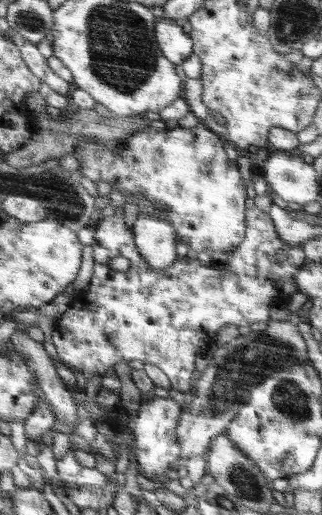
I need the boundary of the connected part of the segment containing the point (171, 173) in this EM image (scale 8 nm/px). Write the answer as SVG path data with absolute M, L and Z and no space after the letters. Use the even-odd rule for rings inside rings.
M200 121L198 125L193 128L184 128L184 127L175 127L174 129L165 128L164 130L158 131L151 126L149 126L146 130L141 130L141 132L135 132L131 138L127 138L123 144L121 144L121 150L109 150L109 148L105 148L104 145L96 144L93 142L81 142L81 144L77 144L73 153L77 155L77 159L81 161L81 172L84 174L86 178L90 181L93 181L95 184L101 179L105 179L107 183L113 187L119 187L119 189L123 189L123 193L135 193L134 196L138 198L138 210L145 211L147 213L153 213L153 215L157 215L157 217L163 217L169 221L171 221L171 225L175 227L175 233L177 233L177 243L186 242L188 248L191 250L195 250L195 252L200 251L208 251L209 253L214 250L225 251L229 253L235 250L235 247L243 241L245 236L246 224L245 220L245 200L246 200L246 188L242 182L241 174L239 173L239 168L237 167L236 161L233 159L229 159L226 157L225 150L223 150L223 138L220 137L217 133L213 132L209 129L203 121ZM159 202L164 205L163 209L157 209L155 207L155 203Z

